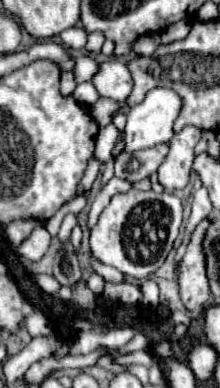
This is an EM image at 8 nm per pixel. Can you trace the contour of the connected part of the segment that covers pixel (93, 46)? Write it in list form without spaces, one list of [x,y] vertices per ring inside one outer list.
[[[90,32],[90,34],[88,34],[88,42],[86,42],[84,48],[86,48],[88,52],[100,52],[102,44],[104,44],[102,32]]]

